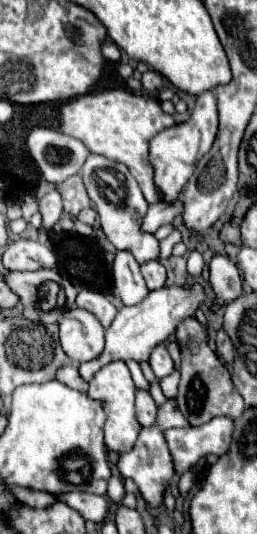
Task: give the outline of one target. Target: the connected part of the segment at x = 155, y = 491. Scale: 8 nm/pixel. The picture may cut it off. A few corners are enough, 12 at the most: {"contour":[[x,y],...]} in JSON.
{"contour":[[174,399],[158,407],[152,427],[120,453],[118,471],[132,477],[150,505],[174,477],[164,441],[170,427],[188,427]]}

